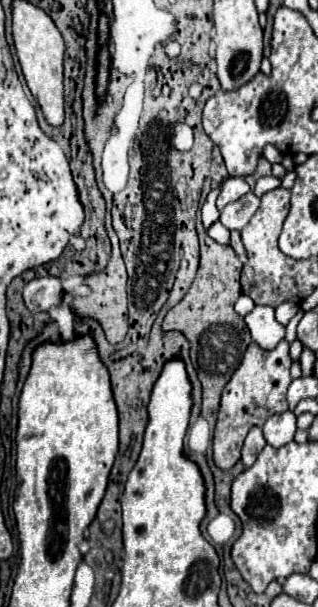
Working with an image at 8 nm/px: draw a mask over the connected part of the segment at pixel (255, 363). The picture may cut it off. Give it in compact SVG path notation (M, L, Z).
M282 340L274 350L262 350L258 344L250 344L244 352L240 368L234 372L232 380L222 392L218 422L214 430L214 462L218 468L228 470L240 460L240 448L250 428L264 426L264 422L278 412L288 410L286 388L292 382L290 378L290 354L288 342Z

